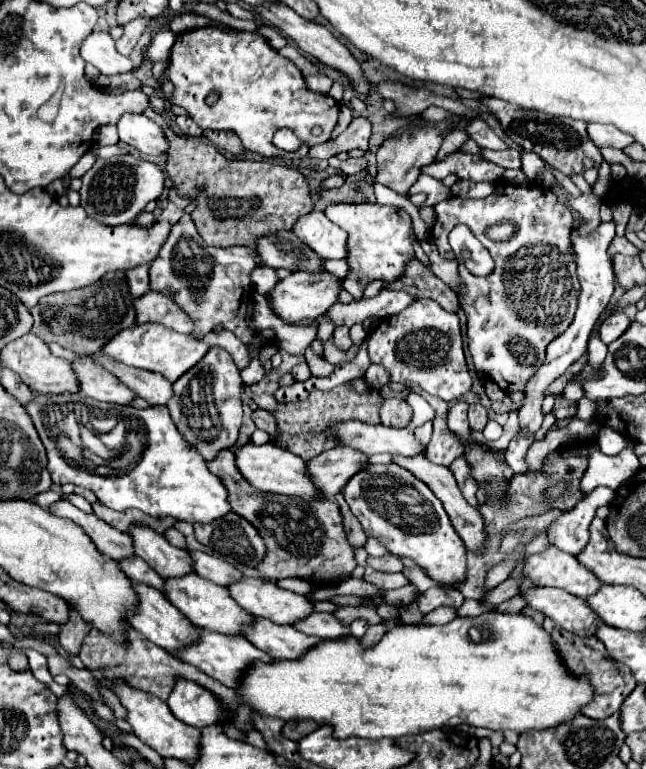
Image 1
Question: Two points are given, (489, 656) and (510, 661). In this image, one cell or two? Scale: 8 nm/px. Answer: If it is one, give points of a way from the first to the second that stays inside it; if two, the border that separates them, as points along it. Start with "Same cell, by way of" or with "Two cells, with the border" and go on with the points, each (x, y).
Same cell, by way of (499, 660)

